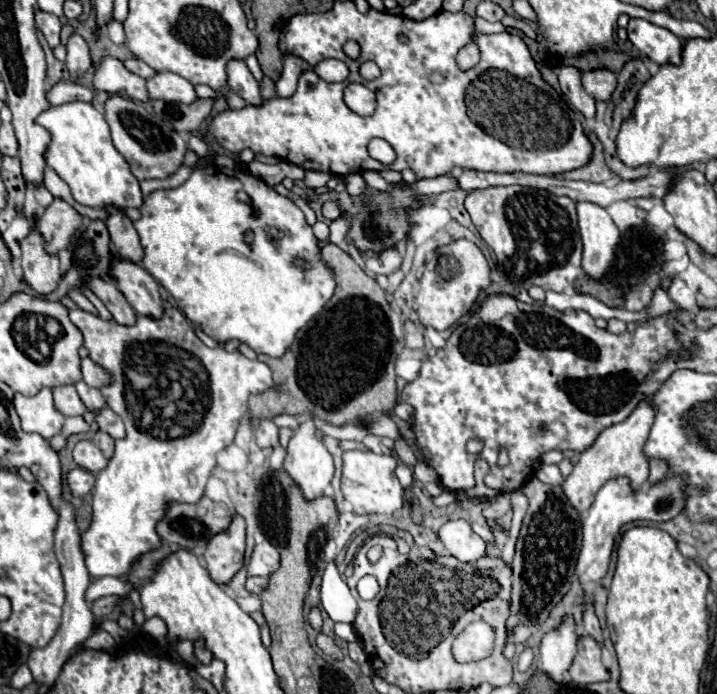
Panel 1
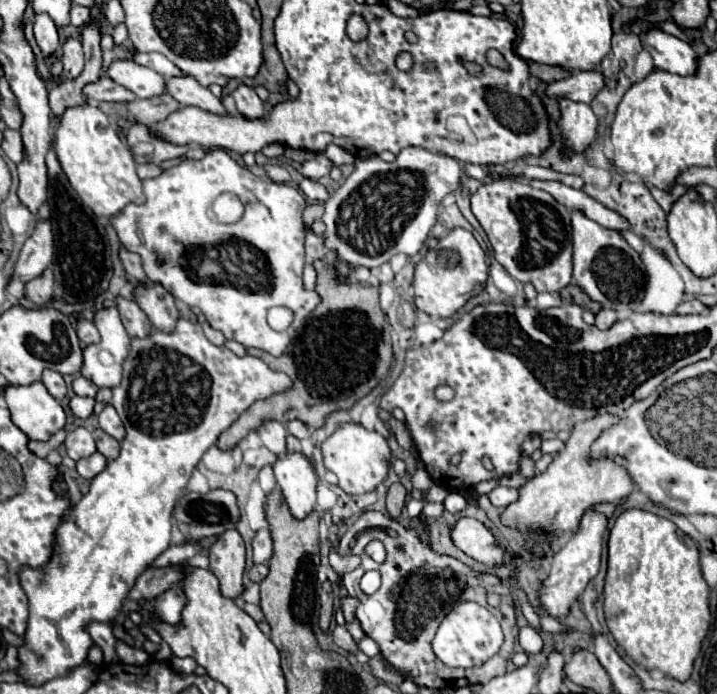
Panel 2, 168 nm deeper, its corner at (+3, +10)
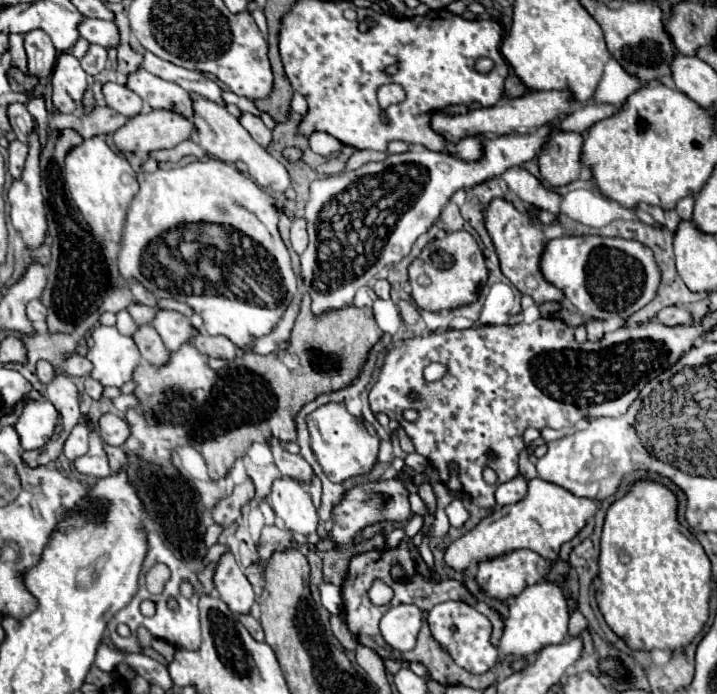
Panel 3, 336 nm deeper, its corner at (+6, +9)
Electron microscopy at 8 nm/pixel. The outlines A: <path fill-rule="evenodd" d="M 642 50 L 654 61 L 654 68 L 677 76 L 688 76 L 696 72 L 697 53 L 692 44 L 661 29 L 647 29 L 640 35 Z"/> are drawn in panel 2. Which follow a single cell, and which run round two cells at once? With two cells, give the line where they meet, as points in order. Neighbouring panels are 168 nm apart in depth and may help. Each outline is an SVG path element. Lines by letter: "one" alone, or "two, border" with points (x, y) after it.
A: one

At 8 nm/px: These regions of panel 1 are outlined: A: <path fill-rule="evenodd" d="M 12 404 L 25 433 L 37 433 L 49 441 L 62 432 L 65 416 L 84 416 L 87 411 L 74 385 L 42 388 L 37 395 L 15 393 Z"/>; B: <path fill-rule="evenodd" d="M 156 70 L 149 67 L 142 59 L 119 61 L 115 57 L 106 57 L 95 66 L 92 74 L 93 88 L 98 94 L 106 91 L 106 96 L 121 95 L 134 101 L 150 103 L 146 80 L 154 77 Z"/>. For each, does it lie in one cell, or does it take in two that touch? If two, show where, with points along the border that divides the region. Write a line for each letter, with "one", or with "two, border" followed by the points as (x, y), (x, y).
A: two, border (51, 389), (54, 407), (65, 415)
B: two, border (123, 62), (129, 70), (145, 80)

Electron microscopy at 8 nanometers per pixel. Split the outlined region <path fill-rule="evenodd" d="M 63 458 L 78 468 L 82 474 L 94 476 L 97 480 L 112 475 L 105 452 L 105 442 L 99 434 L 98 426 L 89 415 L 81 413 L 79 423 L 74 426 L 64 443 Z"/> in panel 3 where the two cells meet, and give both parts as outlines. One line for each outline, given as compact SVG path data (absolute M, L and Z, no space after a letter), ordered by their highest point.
M81 413L79 423L82 423L89 430L89 450L81 458L72 461L72 466L76 466L78 472L82 472L82 474L94 476L92 478L94 480L107 478L113 473L105 452L105 442L102 441L98 426L92 423L92 419L85 413Z
M78 423L68 435L64 443L62 456L68 458L68 463L81 458L89 450L89 430Z

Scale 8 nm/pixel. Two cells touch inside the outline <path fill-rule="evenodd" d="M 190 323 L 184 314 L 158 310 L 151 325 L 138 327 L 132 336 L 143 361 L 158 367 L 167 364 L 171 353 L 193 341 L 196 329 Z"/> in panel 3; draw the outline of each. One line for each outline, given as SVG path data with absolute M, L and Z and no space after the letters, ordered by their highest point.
M158 310L158 315L155 315L151 326L158 332L166 348L173 353L183 344L193 341L196 329L190 323L191 320L184 314L170 310Z
M151 325L138 327L132 338L138 346L143 361L153 366L164 366L170 361L171 352Z

